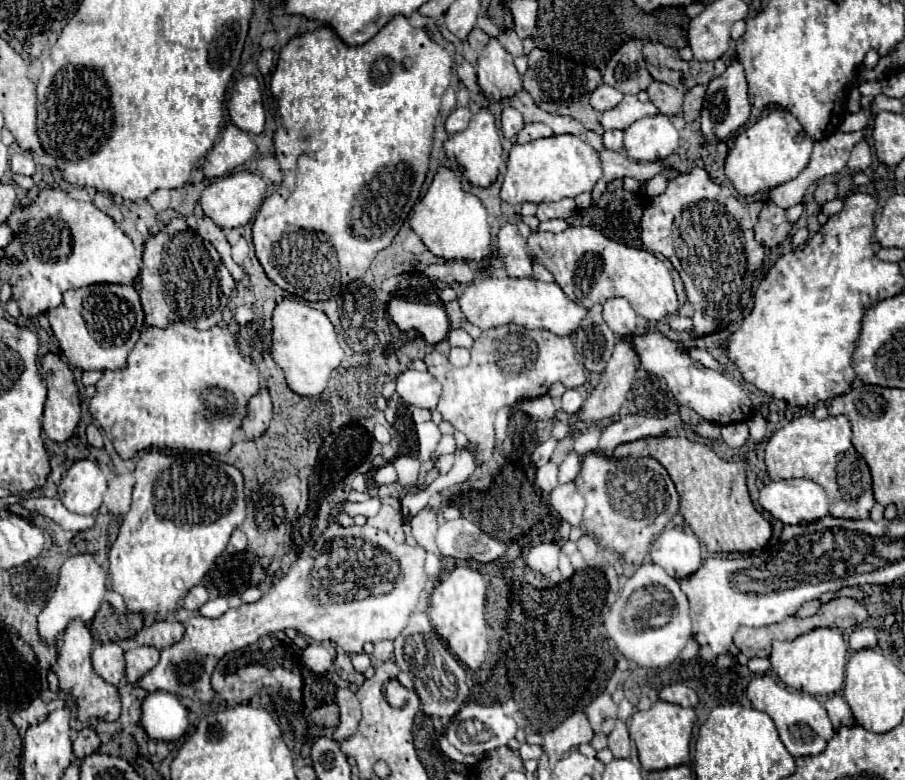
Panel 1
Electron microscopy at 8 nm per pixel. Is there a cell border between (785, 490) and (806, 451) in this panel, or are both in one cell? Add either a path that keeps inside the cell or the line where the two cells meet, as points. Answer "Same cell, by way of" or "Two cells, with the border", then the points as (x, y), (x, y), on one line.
Two cells, with the border (772, 480), (811, 479), (811, 481), (814, 481), (825, 490), (830, 503), (830, 514)

